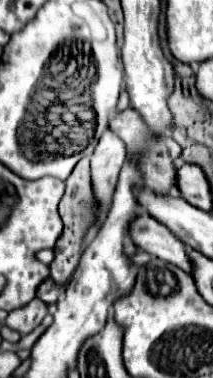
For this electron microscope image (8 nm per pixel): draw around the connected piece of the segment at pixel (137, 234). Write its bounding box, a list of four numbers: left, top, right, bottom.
[131,216,193,274]

